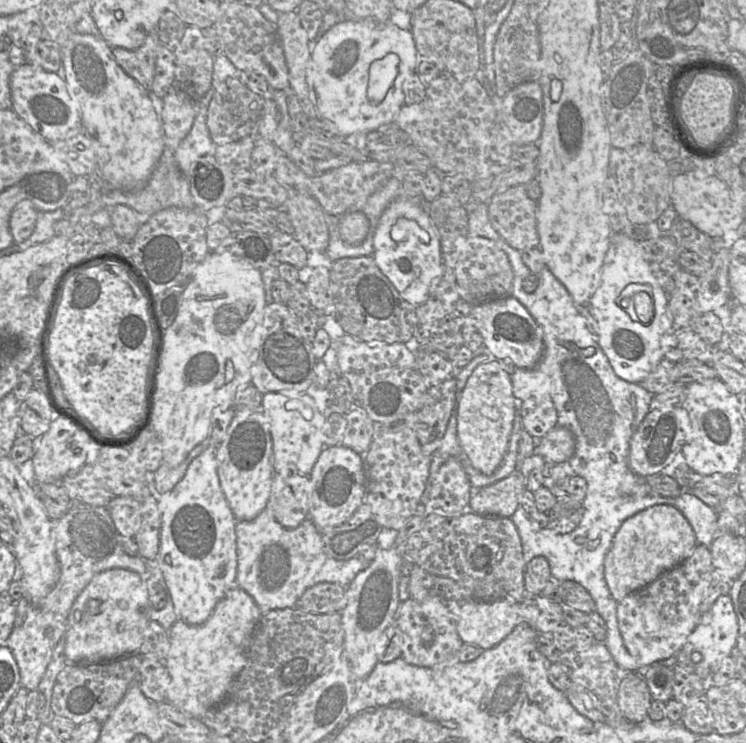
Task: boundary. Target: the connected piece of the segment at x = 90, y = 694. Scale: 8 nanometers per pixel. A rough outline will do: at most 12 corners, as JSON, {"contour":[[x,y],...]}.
{"contour":[[63,637],[38,686],[38,719],[104,723],[142,656],[67,661]]}

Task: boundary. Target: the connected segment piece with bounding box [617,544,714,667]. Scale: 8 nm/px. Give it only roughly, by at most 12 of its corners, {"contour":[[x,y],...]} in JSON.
{"contour":[[697,544],[617,603],[641,667],[675,656],[699,623],[714,567]]}

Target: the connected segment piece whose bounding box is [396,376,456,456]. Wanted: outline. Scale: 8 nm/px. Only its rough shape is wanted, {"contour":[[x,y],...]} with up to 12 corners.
{"contour":[[455,376],[431,383],[426,402],[396,424],[432,456],[444,436],[456,396]]}

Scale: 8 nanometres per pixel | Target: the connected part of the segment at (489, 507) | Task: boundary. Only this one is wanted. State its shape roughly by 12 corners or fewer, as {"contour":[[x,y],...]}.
{"contour":[[520,469],[491,485],[471,486],[468,510],[510,518],[526,477]]}

